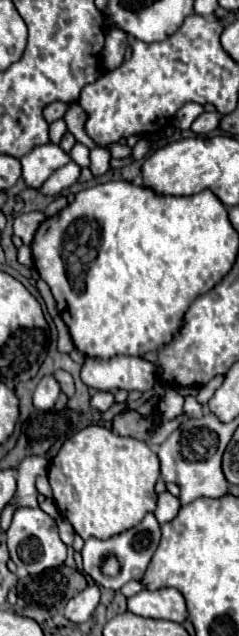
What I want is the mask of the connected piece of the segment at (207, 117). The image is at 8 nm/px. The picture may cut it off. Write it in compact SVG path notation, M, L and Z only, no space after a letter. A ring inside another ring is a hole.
M217 111L215 113L203 113L201 117L195 119L195 123L191 125L191 131L195 131L197 135L207 135L211 131L217 129L217 121L221 121L223 115L219 115Z

